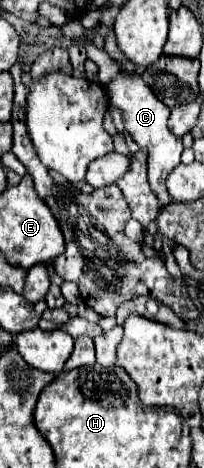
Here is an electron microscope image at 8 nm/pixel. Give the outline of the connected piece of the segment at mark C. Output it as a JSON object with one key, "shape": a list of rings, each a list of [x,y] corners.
{"shape":[[[111,35],[105,37],[105,51],[117,59],[119,63],[123,63],[123,69],[121,73],[107,85],[107,95],[109,95],[109,101],[111,105],[119,107],[123,111],[123,117],[125,117],[125,129],[131,133],[131,137],[135,139],[135,143],[139,147],[147,147],[149,151],[149,185],[151,185],[151,191],[155,193],[155,197],[159,199],[159,205],[161,207],[167,207],[171,205],[171,195],[167,193],[167,187],[165,187],[165,177],[179,165],[181,161],[181,151],[183,151],[183,145],[181,145],[181,139],[175,137],[169,127],[167,127],[167,119],[169,119],[169,109],[153,95],[153,91],[143,83],[141,79],[141,73],[135,69],[135,65],[131,65],[125,55],[117,49],[117,41]]]}

